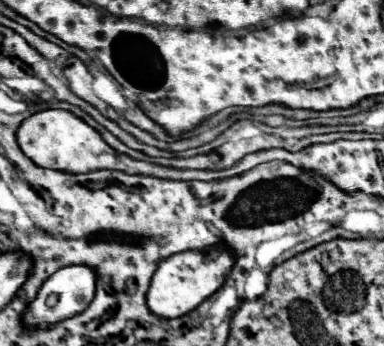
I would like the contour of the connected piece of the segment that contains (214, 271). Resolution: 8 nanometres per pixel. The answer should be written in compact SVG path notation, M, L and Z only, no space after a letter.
M216 248L216 256L214 256L214 250L212 252L188 250L162 260L158 270L152 276L152 282L146 294L148 310L162 320L174 320L184 314L190 314L200 306L200 302L210 298L222 286L232 264L234 264L232 254L228 254L228 250L222 250L222 248Z

